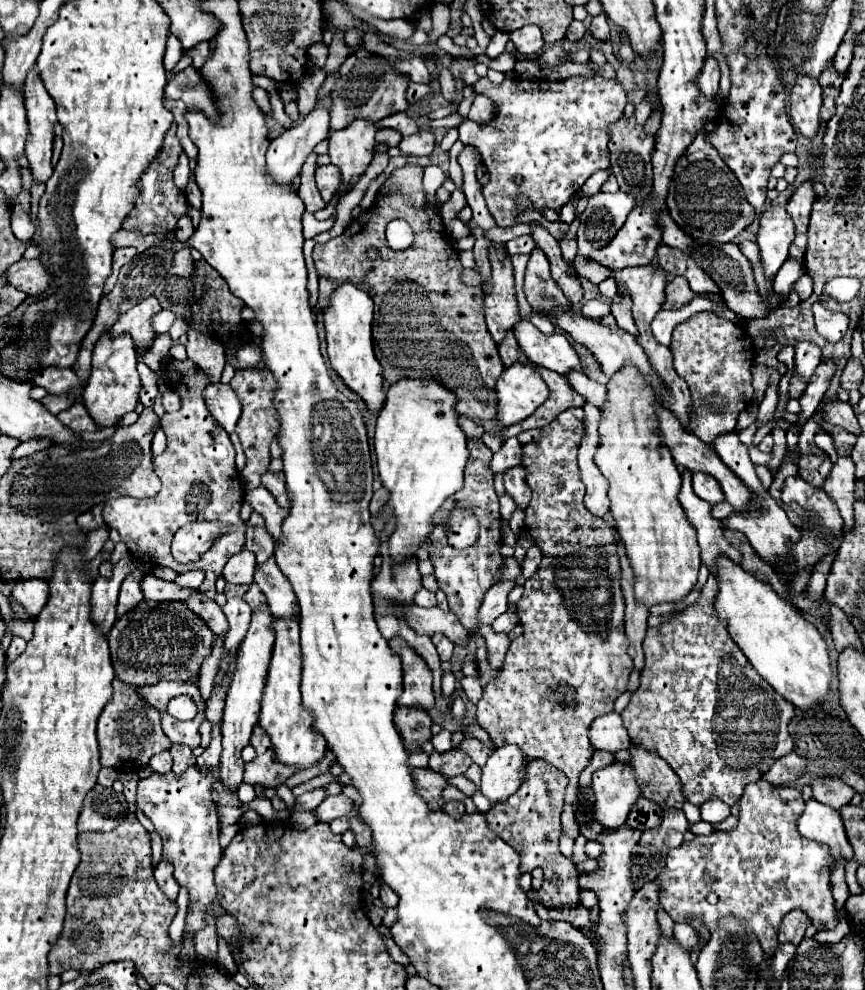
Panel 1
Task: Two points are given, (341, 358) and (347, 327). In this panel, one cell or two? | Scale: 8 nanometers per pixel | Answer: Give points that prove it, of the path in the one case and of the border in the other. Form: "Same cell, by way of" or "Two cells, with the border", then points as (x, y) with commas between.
Same cell, by way of (344, 342)

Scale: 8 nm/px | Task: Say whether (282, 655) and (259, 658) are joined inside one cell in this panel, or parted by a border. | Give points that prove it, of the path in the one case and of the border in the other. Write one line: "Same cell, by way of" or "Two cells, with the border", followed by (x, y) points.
Two cells, with the border (259, 726), (262, 697), (266, 688), (268, 669), (272, 660), (272, 651), (275, 643), (275, 631), (272, 627), (275, 618)

